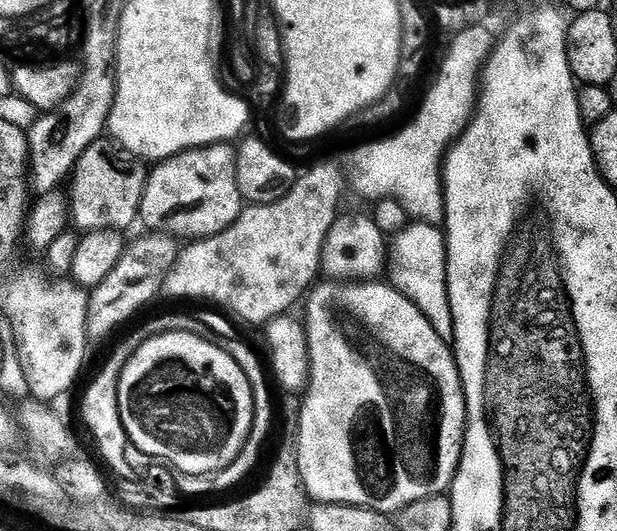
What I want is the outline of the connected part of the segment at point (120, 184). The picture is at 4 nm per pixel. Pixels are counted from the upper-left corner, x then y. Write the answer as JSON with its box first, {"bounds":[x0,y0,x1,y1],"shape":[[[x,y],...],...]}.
{"bounds":[70,138,149,233],"shape":[[[111,138],[96,139],[81,154],[71,173],[70,216],[77,229],[85,233],[103,228],[125,230],[137,223],[149,169],[140,157],[127,152]]]}

